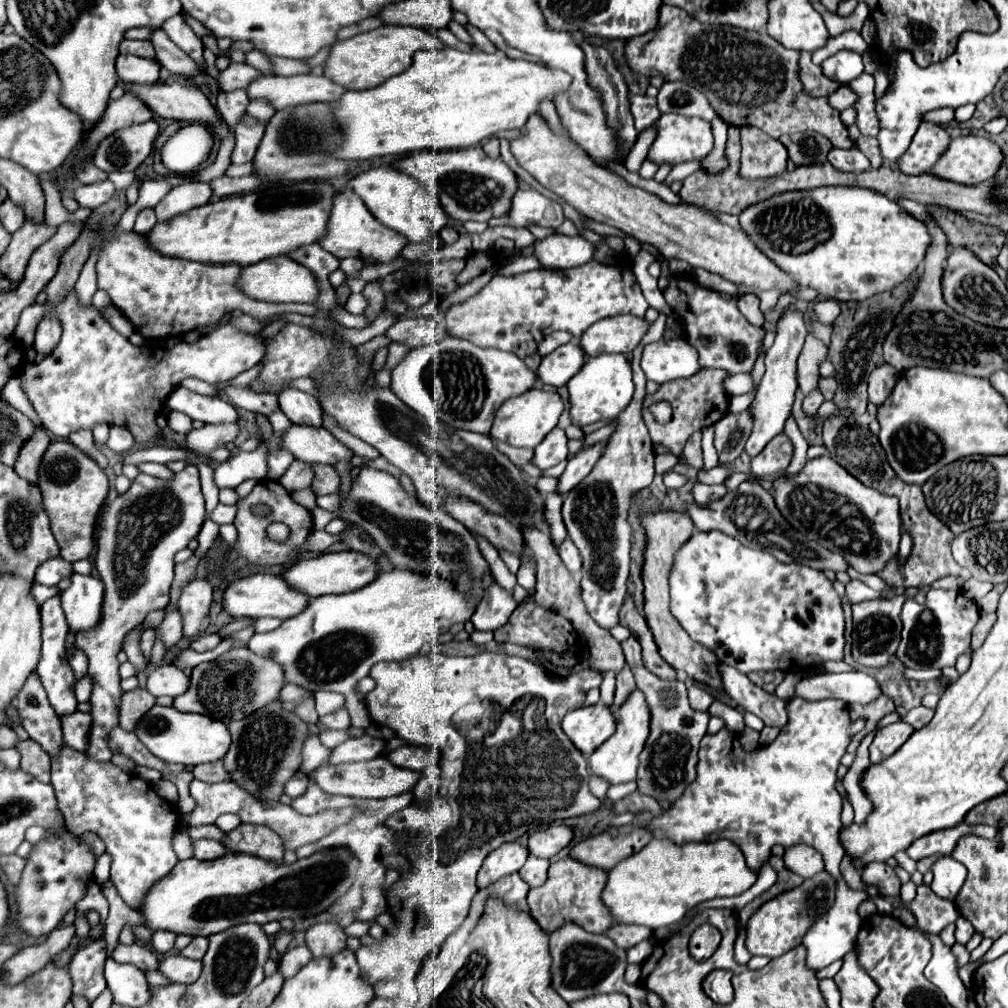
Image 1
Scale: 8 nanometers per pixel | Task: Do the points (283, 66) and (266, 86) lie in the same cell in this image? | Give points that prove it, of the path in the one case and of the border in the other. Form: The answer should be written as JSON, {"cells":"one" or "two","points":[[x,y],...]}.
{"cells":"two","points":[[277,74],[279,74],[279,76],[290,76],[297,74],[306,74],[310,72]]}

